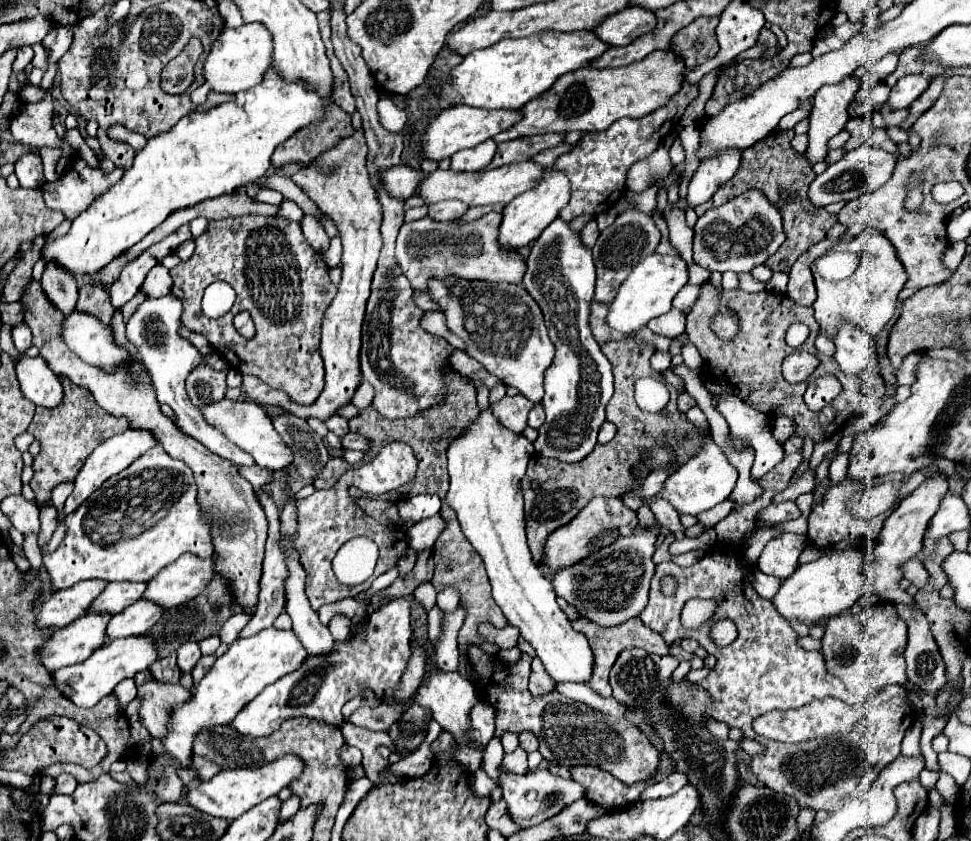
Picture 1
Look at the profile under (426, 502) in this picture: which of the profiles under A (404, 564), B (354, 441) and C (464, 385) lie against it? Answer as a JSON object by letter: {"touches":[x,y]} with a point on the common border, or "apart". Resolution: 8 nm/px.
{"A":"apart","B":"apart","C":{"touches":[420,494]}}

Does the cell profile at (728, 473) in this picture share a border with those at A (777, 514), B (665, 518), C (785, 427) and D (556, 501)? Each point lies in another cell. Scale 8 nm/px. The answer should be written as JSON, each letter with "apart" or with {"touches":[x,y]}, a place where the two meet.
{"A":"apart","B":{"touches":[670,503]},"C":"apart","D":{"touches":[699,445]}}

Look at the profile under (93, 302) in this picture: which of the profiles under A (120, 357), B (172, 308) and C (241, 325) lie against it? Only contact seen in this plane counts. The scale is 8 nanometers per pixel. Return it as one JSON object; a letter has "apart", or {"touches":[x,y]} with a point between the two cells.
{"A":{"touches":[93,316]},"B":"apart","C":"apart"}

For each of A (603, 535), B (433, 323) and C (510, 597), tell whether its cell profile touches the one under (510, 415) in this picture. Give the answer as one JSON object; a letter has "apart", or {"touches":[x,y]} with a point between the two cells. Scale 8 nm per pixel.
{"A":"apart","B":"apart","C":{"touches":[501,424]}}

